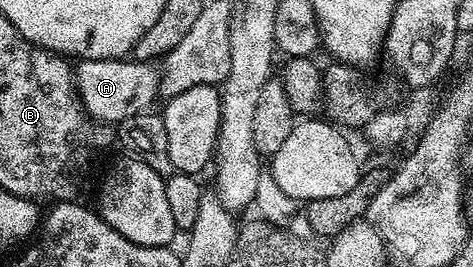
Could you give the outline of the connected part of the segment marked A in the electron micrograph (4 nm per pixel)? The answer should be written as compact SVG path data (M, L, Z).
M79 60L73 71L83 109L94 120L111 126L118 125L125 118L133 118L133 114L148 111L154 105L151 103L159 96L160 69L146 60Z

